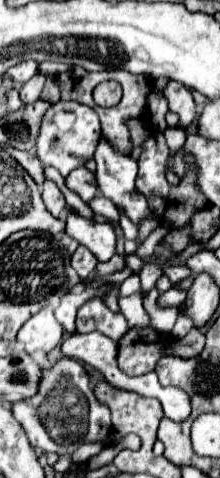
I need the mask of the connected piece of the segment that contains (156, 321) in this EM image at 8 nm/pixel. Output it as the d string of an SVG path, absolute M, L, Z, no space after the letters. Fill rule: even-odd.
M152 288L146 296L142 296L142 302L144 302L144 308L150 316L152 326L158 332L170 332L174 326L174 308L158 308L158 304L156 304L158 294L160 292L156 288Z

